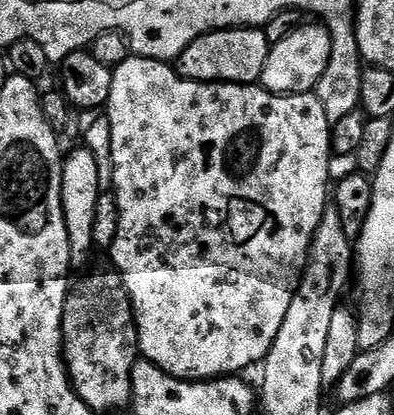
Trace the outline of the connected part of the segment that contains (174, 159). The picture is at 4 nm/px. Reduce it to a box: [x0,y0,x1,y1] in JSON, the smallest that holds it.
[105,56,331,382]

